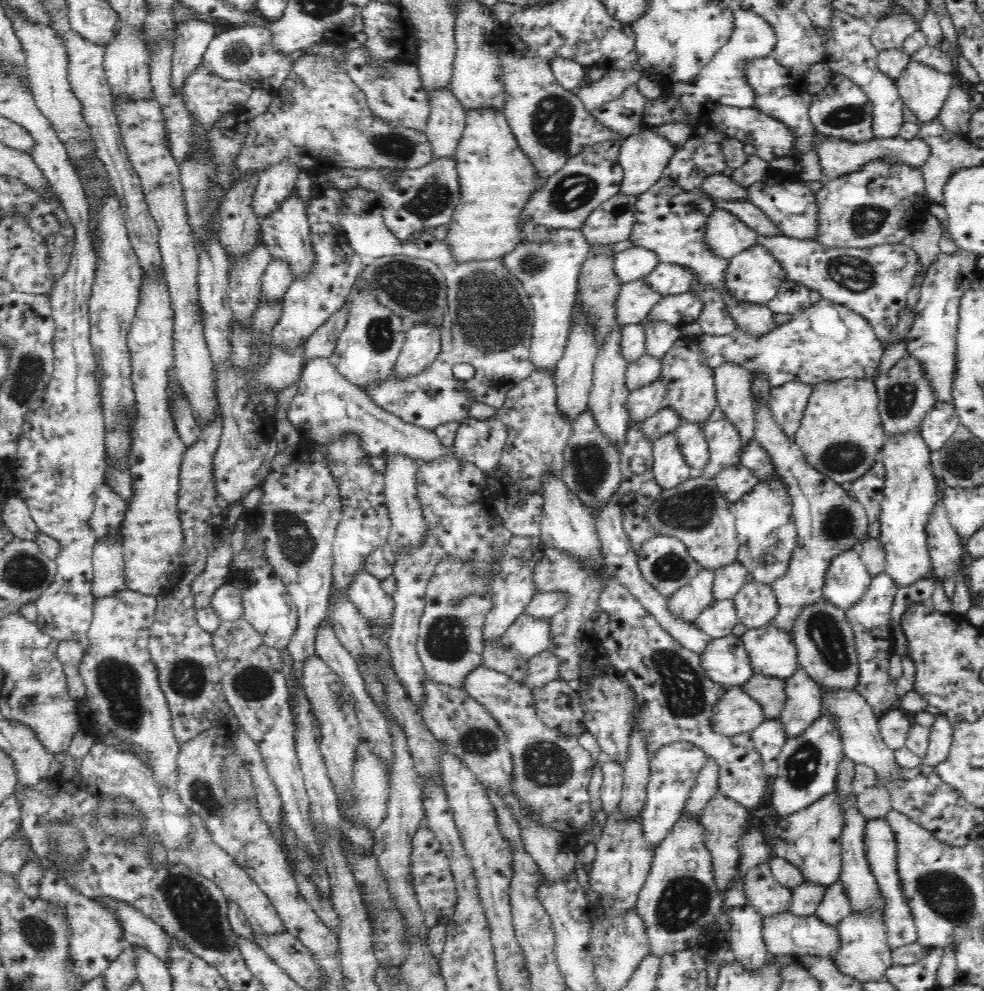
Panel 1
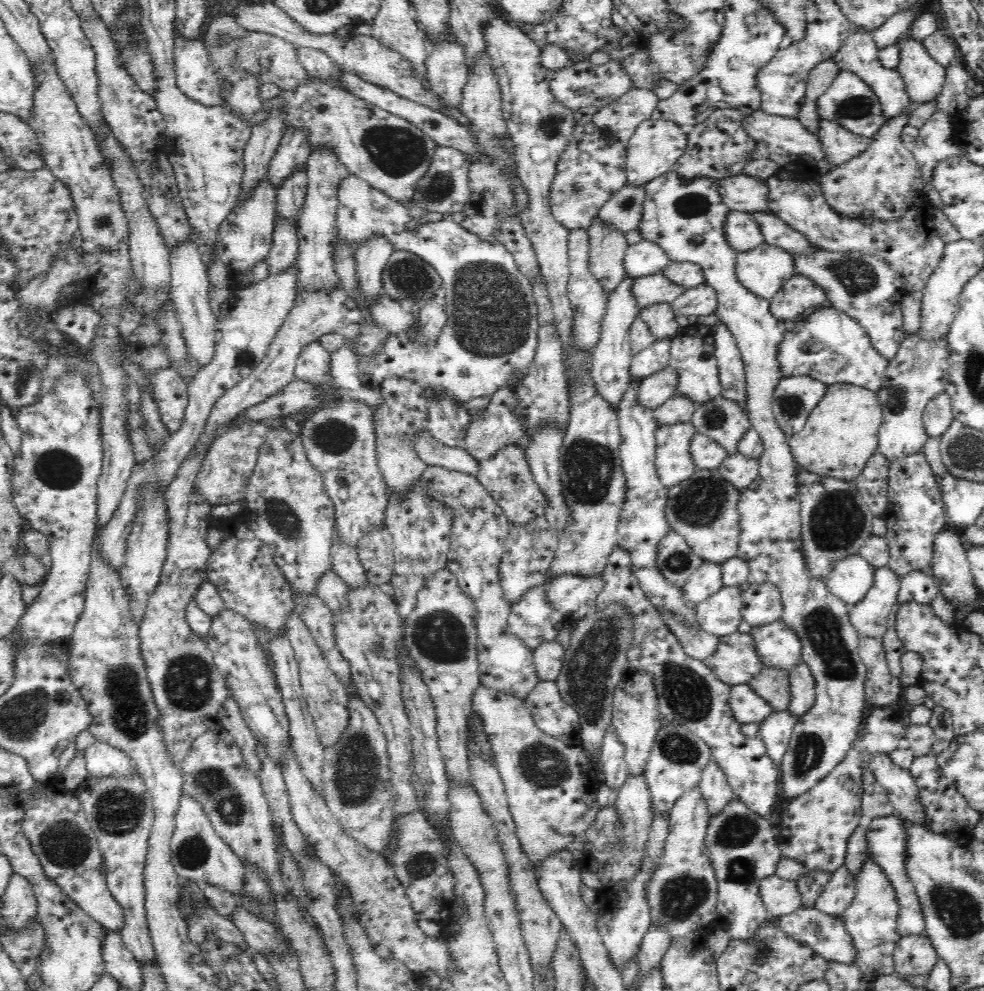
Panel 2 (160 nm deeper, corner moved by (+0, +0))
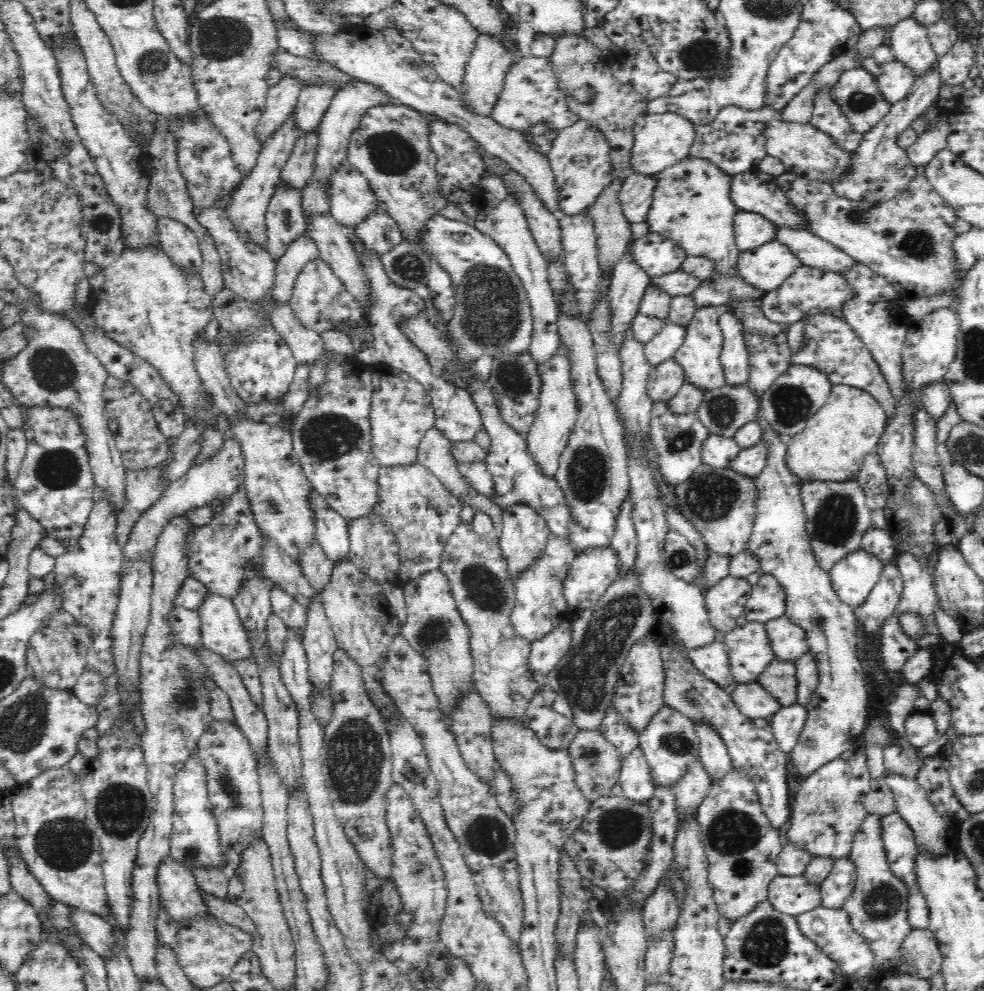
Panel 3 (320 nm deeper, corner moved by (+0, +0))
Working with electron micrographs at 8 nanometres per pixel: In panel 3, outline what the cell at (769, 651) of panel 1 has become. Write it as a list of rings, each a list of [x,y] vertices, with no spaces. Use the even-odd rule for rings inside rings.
[[[788,616],[769,620],[765,627],[775,658],[795,662],[802,654],[808,652],[806,631],[794,624]]]

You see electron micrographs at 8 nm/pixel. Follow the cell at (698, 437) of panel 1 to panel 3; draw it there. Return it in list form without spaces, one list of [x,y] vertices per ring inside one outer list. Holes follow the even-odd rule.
[[[710,434],[702,447],[703,464],[713,468],[732,467],[741,450],[734,437]]]

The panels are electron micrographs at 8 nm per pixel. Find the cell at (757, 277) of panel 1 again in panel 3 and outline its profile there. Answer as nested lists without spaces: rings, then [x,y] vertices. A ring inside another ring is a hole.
[[[774,239],[762,246],[743,250],[737,270],[746,284],[765,293],[776,290],[801,264],[787,244]]]

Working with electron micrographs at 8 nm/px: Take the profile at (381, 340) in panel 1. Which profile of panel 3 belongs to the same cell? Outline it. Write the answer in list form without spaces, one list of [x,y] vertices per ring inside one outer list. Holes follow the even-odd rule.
[[[384,207],[372,210],[354,229],[367,250],[373,250],[380,256],[403,241],[401,228]]]

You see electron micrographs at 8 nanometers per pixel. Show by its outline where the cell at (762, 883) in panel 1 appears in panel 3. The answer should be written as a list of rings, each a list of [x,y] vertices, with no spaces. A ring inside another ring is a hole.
[[[779,875],[770,884],[767,900],[776,911],[800,916],[822,906],[821,885],[808,881],[803,875]]]

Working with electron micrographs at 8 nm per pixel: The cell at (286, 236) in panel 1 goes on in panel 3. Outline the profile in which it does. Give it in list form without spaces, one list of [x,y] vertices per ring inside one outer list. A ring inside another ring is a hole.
[[[319,128],[301,132],[281,172],[281,178],[294,188],[302,190],[314,174],[319,145]]]

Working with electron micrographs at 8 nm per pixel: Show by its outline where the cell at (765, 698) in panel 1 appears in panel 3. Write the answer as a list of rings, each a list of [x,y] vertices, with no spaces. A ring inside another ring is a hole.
[[[775,658],[757,680],[783,707],[797,703],[795,662]]]

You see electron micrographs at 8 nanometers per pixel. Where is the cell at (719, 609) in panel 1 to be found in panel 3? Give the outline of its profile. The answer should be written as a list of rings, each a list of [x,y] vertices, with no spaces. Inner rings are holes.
[[[731,574],[716,582],[705,594],[705,605],[712,626],[723,634],[736,627],[736,618],[743,614],[752,584],[746,578]]]

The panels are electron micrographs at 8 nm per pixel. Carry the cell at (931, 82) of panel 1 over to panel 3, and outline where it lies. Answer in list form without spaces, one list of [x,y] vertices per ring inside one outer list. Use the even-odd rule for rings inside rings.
[[[915,16],[896,22],[888,32],[886,44],[892,48],[896,59],[906,63],[915,76],[924,74],[926,68],[938,62],[927,27],[920,24]]]

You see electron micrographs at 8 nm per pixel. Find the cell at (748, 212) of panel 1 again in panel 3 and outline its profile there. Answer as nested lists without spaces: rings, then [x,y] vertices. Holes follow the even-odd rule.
[[[779,227],[776,239],[787,244],[806,266],[844,274],[858,263],[852,256],[842,252],[841,248],[810,230]]]

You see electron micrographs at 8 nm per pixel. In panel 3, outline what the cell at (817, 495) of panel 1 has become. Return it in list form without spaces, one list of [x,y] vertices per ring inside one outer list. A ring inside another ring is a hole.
[[[855,478],[847,481],[808,482],[801,485],[801,499],[806,511],[806,531],[811,539],[816,560],[828,571],[848,552],[860,548],[863,537],[873,524],[864,489]]]

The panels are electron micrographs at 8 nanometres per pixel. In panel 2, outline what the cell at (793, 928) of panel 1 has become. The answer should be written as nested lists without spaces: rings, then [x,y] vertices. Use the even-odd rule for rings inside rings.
[[[809,907],[798,910],[794,914],[778,917],[780,929],[786,932],[786,935],[812,948],[814,952],[822,956],[829,962],[838,962],[842,964],[854,964],[858,960],[856,947],[852,943],[852,938],[844,925],[842,916],[828,915],[820,910]]]

